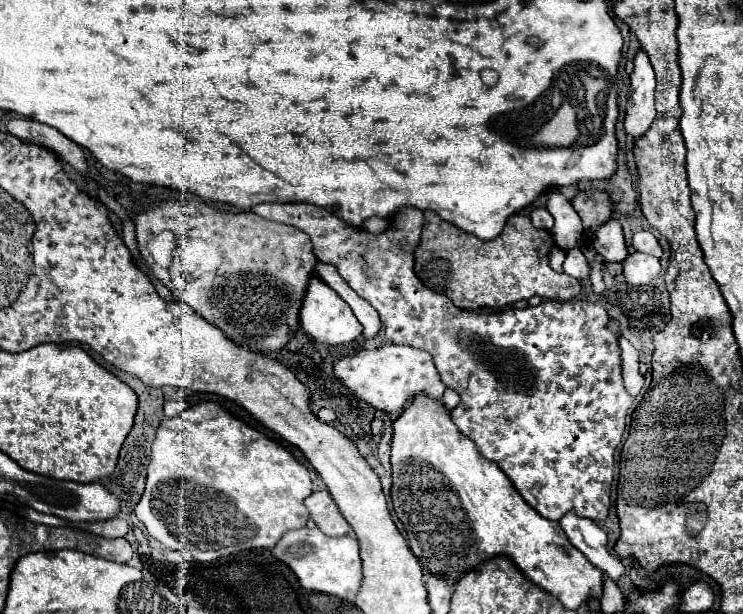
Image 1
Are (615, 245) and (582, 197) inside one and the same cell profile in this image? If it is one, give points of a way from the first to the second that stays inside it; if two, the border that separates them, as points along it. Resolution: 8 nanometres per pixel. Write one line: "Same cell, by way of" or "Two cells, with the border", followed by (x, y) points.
Two cells, with the border (591, 244), (592, 239), (596, 234), (596, 231), (599, 229), (599, 226), (602, 226), (607, 220), (610, 220), (612, 218)

